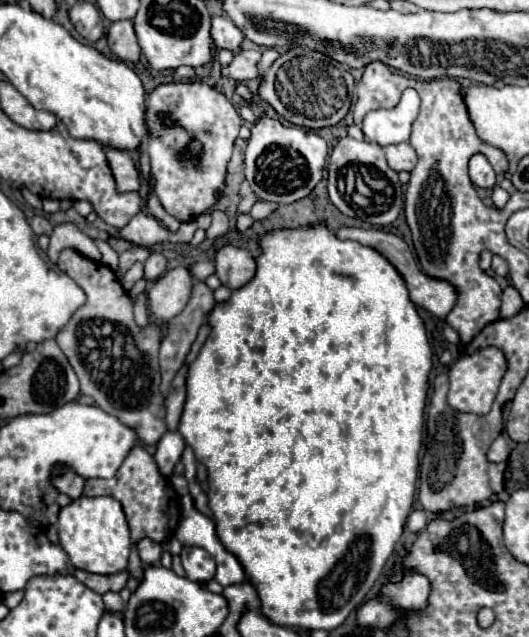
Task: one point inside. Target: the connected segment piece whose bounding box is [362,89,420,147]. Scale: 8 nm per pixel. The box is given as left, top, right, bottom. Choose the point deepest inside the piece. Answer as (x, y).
(386, 126)

